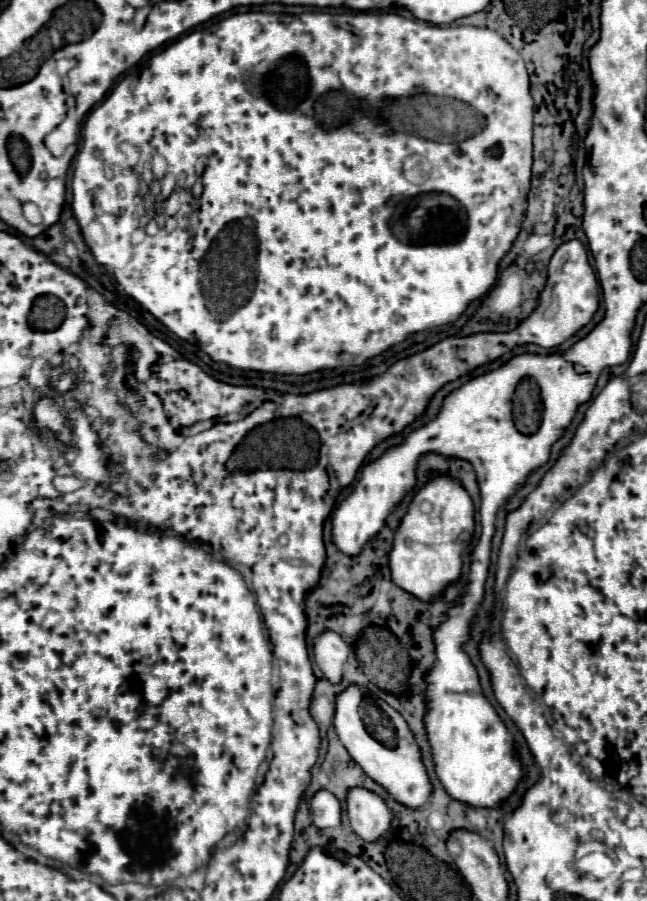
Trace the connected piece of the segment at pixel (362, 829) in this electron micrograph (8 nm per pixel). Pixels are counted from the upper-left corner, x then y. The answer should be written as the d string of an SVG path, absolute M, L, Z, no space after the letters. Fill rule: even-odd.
M367 788L347 790L347 818L351 828L367 842L375 842L389 832L391 810L381 796Z

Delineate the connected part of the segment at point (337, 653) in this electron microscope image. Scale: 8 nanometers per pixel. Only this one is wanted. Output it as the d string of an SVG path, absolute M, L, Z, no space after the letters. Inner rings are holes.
M323 630L313 644L315 664L331 682L341 680L341 670L349 652L351 652L349 644L333 630Z

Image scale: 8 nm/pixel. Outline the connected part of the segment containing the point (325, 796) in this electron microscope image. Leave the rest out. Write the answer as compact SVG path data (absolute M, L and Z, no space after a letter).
M319 790L311 796L309 812L317 828L333 828L341 824L341 804L327 790Z

